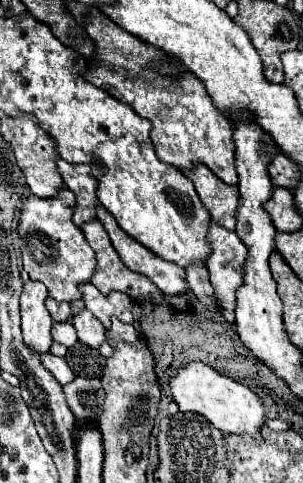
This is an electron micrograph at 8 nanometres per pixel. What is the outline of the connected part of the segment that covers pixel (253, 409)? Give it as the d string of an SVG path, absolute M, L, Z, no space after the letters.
M188 362L176 370L170 378L170 392L180 412L202 414L210 424L226 434L250 434L256 436L264 424L264 406L262 400L248 388L234 382L228 376L218 374L204 362Z

